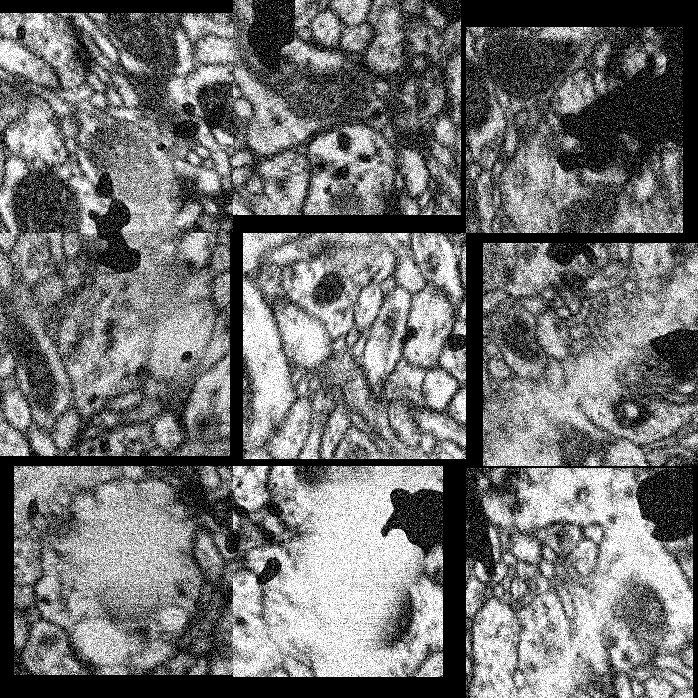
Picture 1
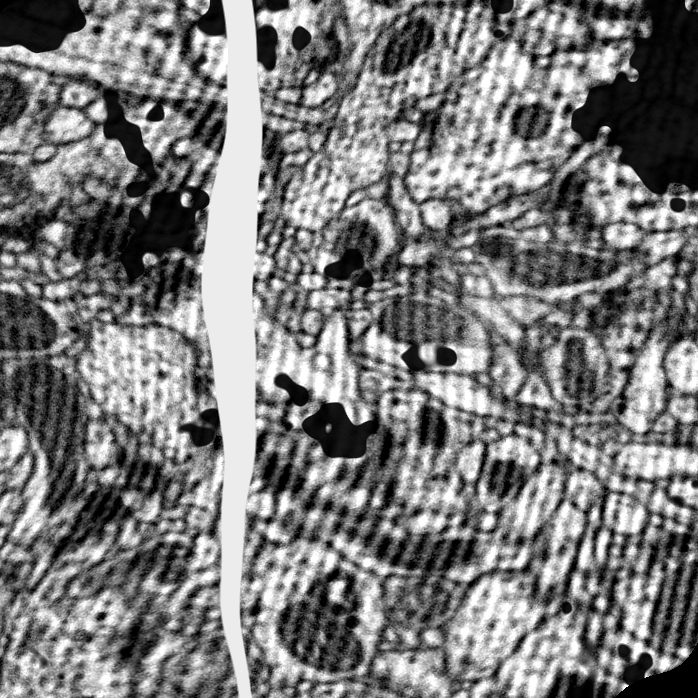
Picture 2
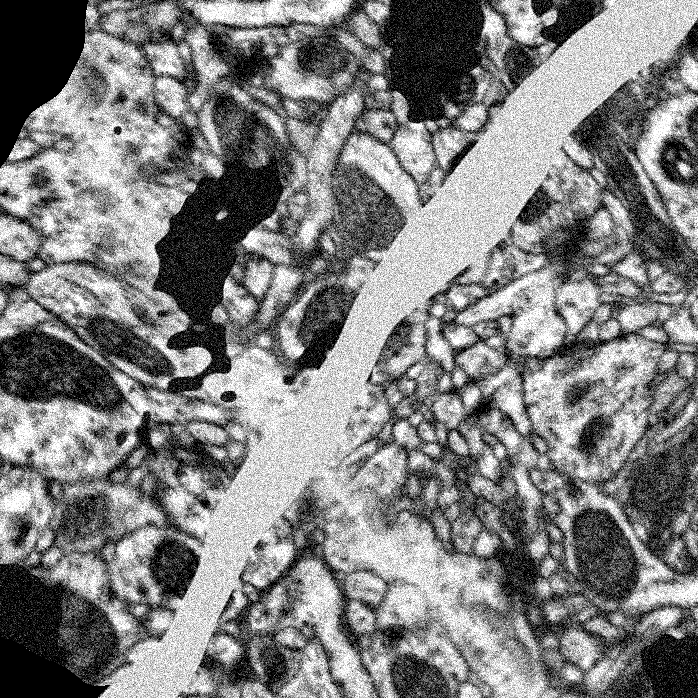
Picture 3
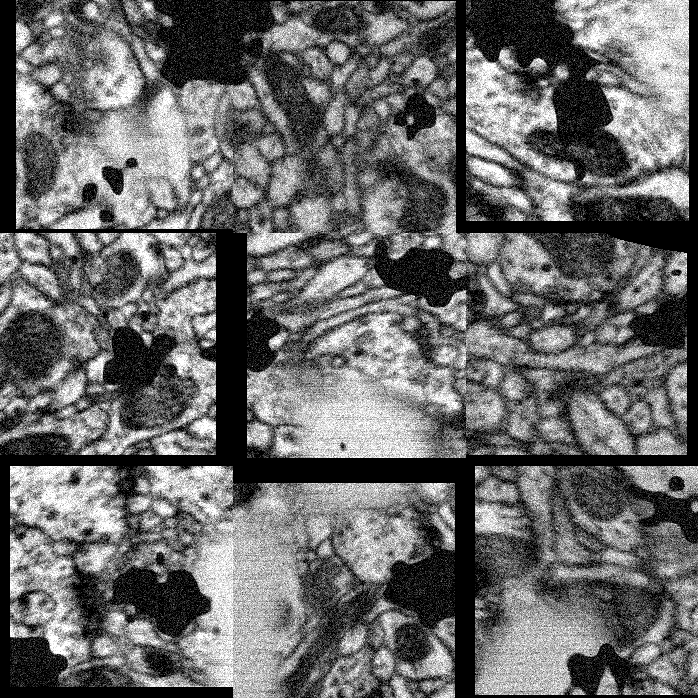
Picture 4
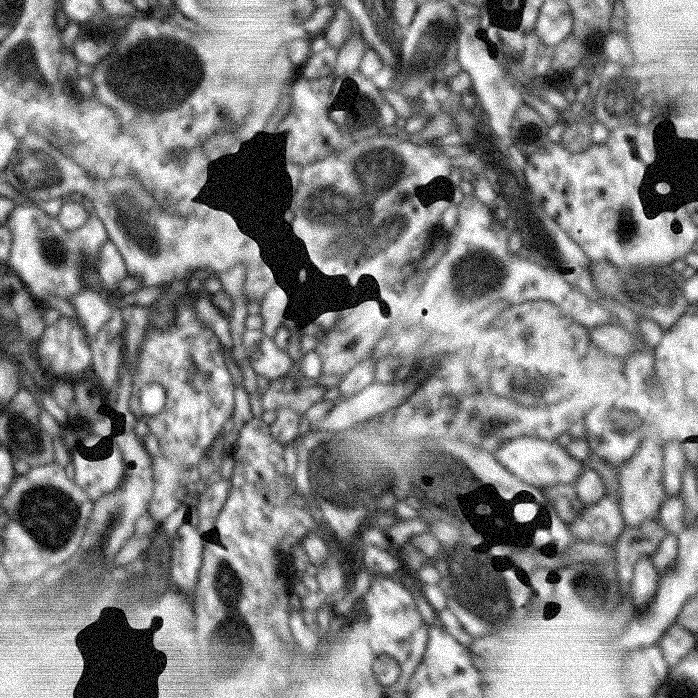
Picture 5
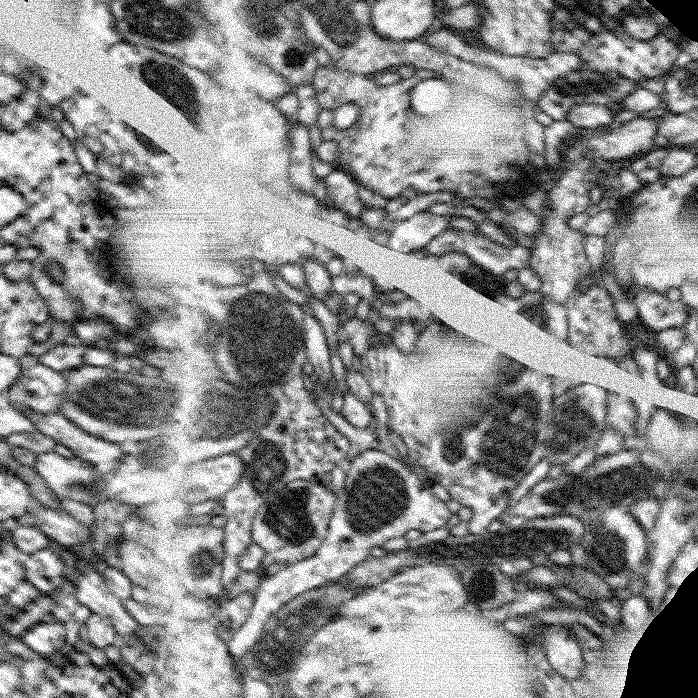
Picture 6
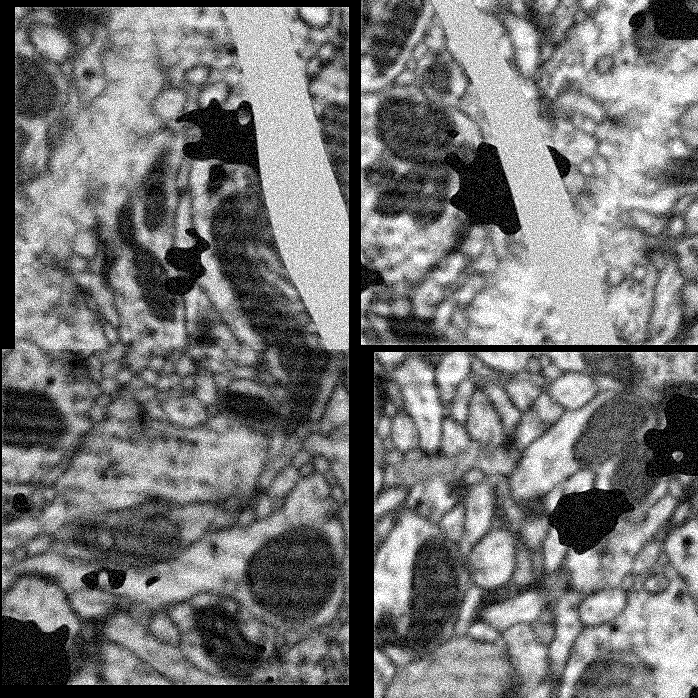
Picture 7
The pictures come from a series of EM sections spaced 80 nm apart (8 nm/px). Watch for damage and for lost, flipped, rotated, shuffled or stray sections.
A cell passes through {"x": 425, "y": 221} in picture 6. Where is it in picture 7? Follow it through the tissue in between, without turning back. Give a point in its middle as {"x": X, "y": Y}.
{"x": 484, "y": 312}

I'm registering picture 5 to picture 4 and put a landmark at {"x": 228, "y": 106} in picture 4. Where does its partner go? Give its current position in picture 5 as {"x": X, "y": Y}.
{"x": 441, "y": 437}

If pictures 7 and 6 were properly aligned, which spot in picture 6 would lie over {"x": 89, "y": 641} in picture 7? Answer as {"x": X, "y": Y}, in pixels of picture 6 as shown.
{"x": 201, "y": 605}

